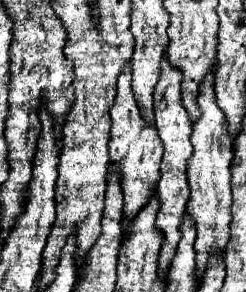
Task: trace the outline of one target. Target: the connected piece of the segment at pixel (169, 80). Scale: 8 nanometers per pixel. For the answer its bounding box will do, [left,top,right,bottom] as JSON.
[154,57,192,275]

